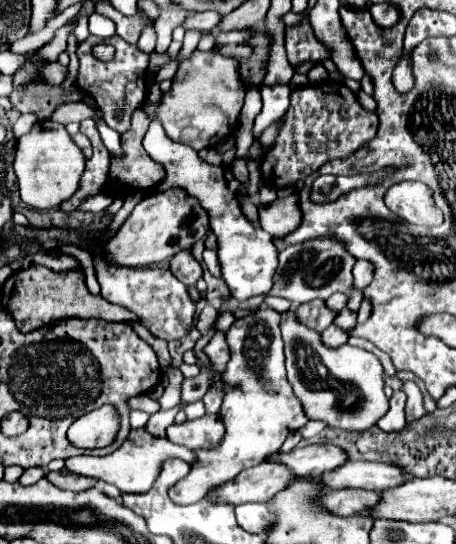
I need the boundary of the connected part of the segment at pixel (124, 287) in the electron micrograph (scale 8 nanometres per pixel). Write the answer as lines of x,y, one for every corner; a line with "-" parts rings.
94,255
96,277
102,287
102,297
110,303
122,305
136,313
138,321
148,327
148,331
164,341
178,341
188,335
196,305
188,295
184,283
180,283
166,267
142,267
142,269
122,269
122,267
108,267
98,255

